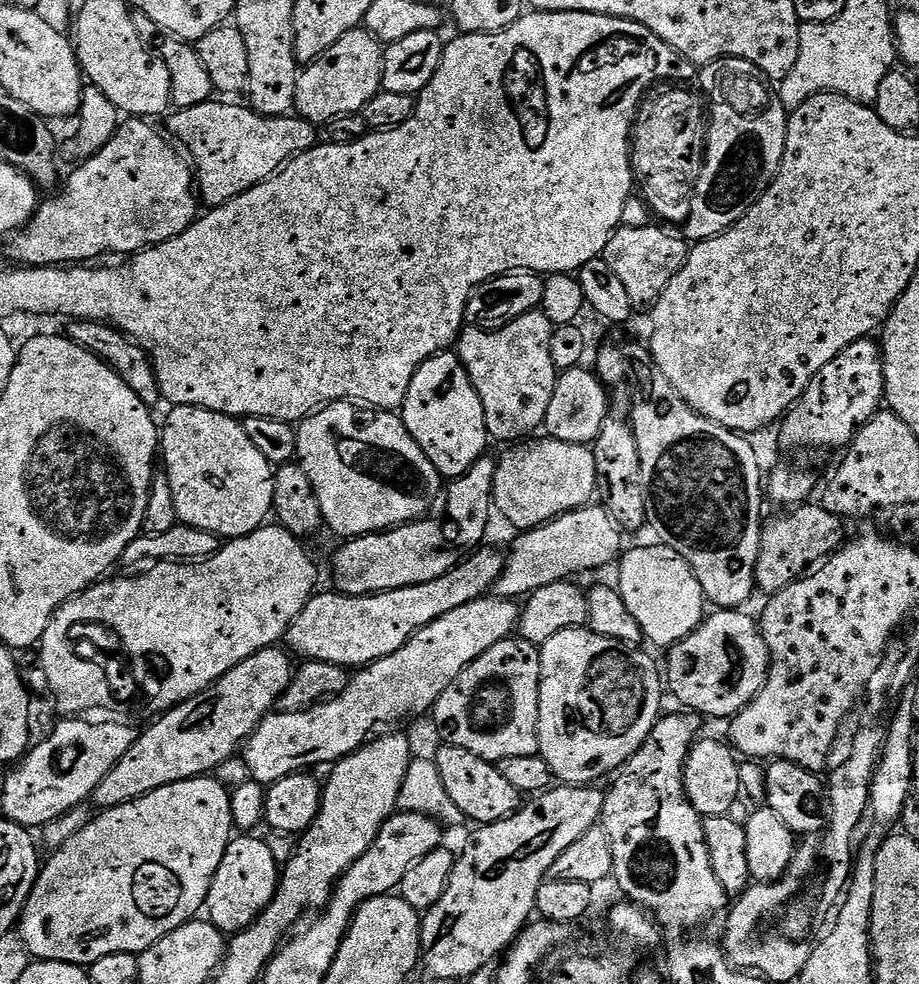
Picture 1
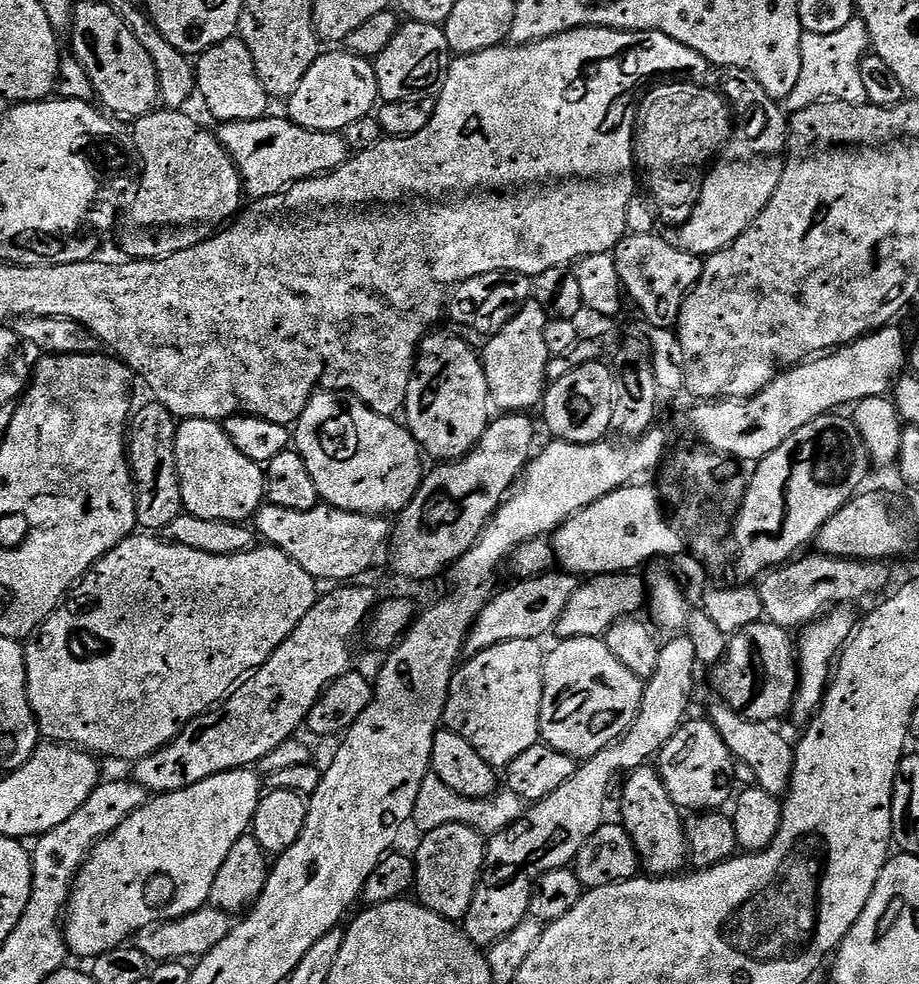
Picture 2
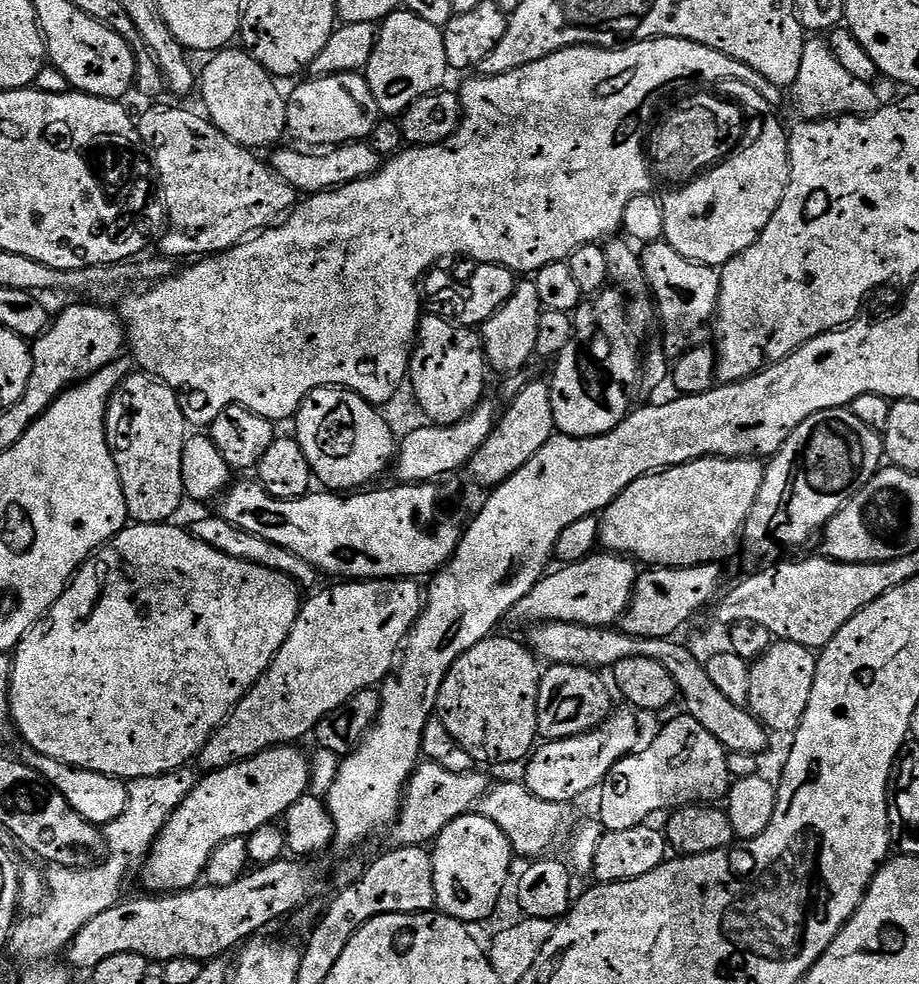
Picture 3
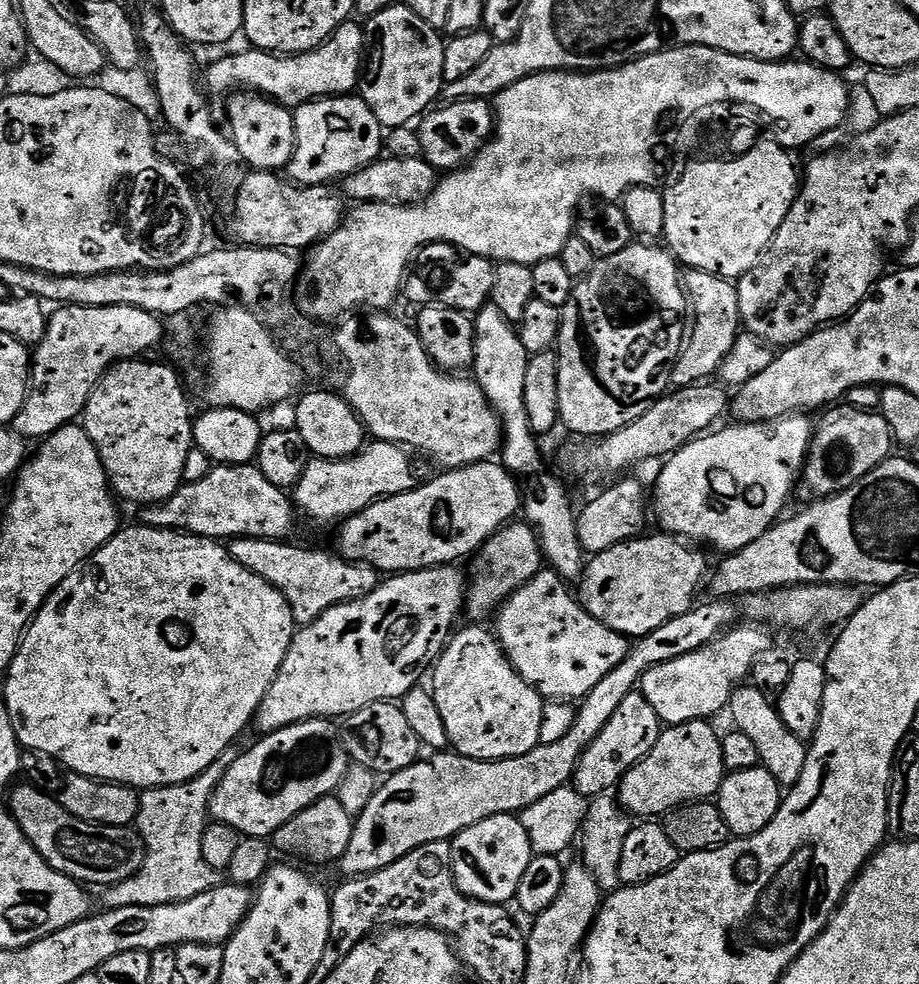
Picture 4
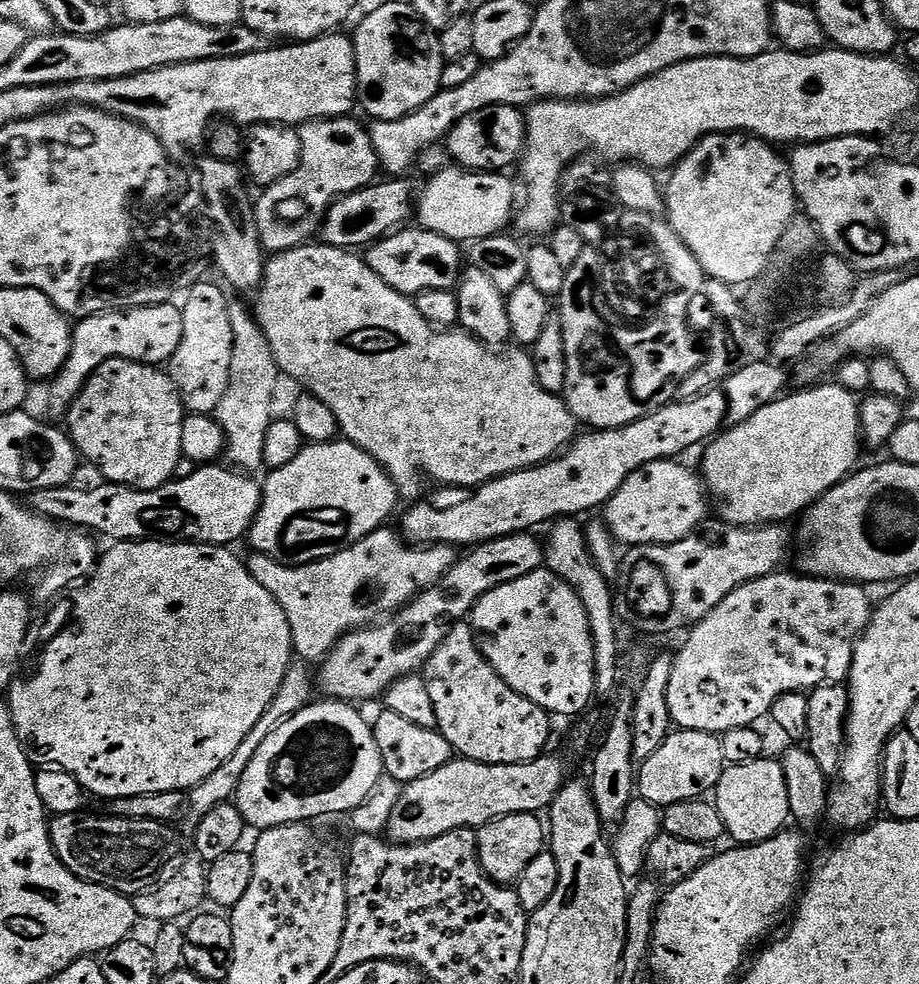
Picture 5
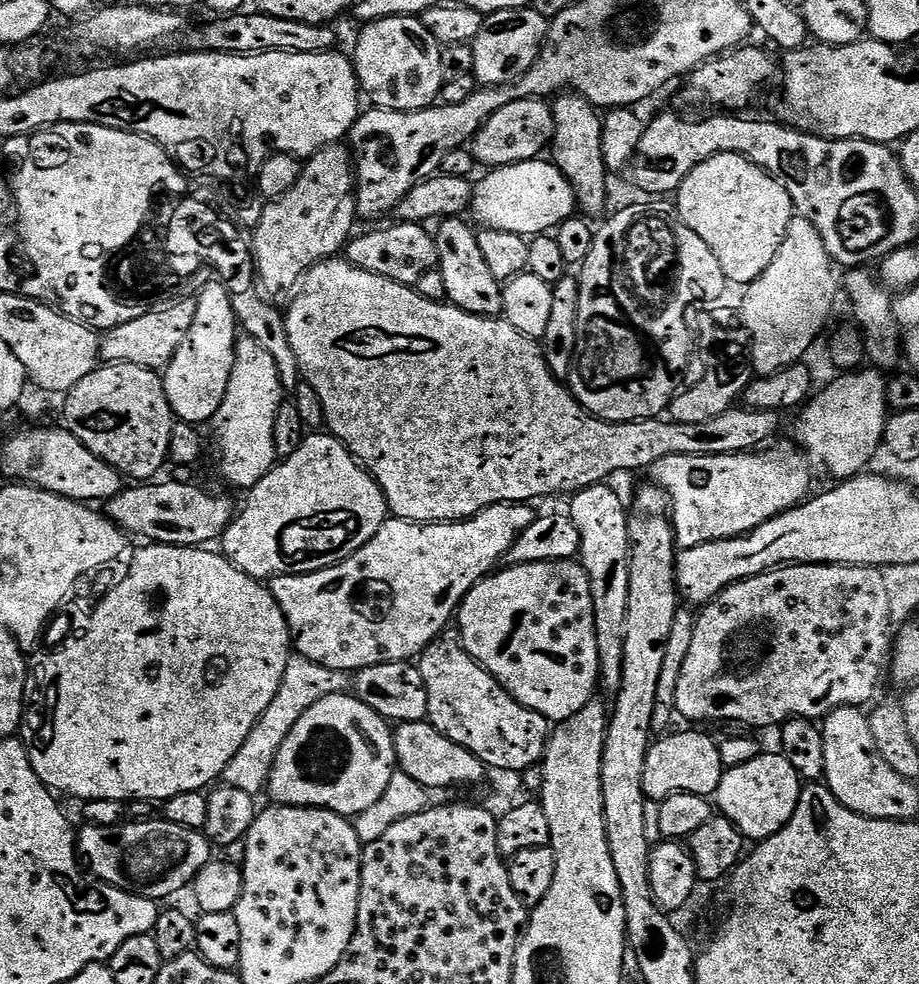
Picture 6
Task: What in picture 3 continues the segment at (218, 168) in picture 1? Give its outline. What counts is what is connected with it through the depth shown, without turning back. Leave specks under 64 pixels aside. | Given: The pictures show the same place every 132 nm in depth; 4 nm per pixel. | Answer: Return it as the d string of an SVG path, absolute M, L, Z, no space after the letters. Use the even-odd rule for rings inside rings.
M354 140L350 144L338 144L327 150L301 150L280 146L271 153L270 166L291 188L300 194L330 192L350 182L358 182L367 176L373 176L380 169L382 156L374 151L371 143ZM277 151L277 152L276 152ZM304 151L304 152L299 152ZM276 152L276 153L275 153ZM316 152L316 153L312 153Z

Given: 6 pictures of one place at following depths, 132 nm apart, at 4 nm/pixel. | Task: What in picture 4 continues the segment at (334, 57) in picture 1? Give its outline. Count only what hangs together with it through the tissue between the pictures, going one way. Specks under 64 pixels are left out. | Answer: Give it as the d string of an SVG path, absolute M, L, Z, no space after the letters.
M326 96L323 100L299 105L294 115L296 149L286 172L297 185L331 185L381 159L386 132L380 127L378 118L374 118L374 110L370 110L363 96Z

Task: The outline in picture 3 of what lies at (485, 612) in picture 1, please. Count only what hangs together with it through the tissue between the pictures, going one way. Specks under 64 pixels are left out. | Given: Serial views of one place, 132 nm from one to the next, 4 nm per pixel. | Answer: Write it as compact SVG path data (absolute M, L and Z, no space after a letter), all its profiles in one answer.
M607 550L597 551L577 564L566 564L549 571L543 580L539 580L511 610L511 619L535 626L545 622L561 624L584 624L587 628L604 628L621 619L628 611L632 594L636 590L638 568L627 556L613 554Z

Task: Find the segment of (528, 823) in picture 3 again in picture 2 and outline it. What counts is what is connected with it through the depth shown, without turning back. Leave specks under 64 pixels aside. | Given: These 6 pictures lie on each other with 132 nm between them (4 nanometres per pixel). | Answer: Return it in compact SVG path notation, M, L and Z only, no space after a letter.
M431 772L423 780L420 799L416 803L412 812L412 824L419 830L419 833L426 833L430 830L436 830L441 826L450 824L468 825L480 835L492 837L511 824L515 824L523 815L524 802L516 794L507 788L501 789L486 799L468 799L465 796L458 795L456 791L450 790L445 783Z

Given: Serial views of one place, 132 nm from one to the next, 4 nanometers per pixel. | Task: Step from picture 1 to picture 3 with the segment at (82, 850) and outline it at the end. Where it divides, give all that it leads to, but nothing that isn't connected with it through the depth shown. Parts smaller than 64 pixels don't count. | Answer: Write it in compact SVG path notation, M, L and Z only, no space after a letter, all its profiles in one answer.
M299 747L268 748L254 758L201 775L194 790L180 803L178 810L172 812L168 823L148 850L142 864L147 891L152 894L171 894L197 887L201 883L204 867L210 862L210 854L214 854L214 850L222 846L222 842L239 836L246 838L254 830L279 821L290 810L290 806L308 792L308 784L311 782L309 753L299 752L296 748Z

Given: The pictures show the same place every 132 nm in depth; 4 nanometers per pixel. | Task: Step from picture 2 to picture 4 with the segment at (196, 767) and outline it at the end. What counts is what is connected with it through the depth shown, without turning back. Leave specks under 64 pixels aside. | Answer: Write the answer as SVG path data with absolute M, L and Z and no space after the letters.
M444 564L441 568L423 568L417 572L401 572L399 574L389 575L387 578L381 579L380 583L376 585L376 589L370 594L359 596L357 600L351 600L345 604L334 606L330 610L326 610L326 612L319 616L314 622L303 625L303 627L297 631L296 635L292 637L292 645L286 654L286 658L282 662L282 666L278 670L276 680L270 686L266 698L262 698L262 706L258 706L256 719L254 721L254 728L257 728L257 733L267 734L277 732L286 726L297 724L303 720L343 718L371 704L403 701L405 694L408 693L411 688L415 688L421 683L420 675L422 675L424 671L425 675L425 673L429 671L433 661L444 651L444 645L448 643L450 637L453 635L454 629L457 627L456 619L462 616L462 613L465 611L466 580L464 584L464 576L458 569L459 567L451 564Z

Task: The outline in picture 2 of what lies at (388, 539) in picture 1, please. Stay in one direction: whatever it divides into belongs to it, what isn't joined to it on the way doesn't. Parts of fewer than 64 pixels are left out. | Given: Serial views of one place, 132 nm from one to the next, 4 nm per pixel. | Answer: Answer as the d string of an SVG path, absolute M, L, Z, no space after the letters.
M500 414L497 417L497 420L495 417L489 423L476 447L465 454L462 460L437 463L436 469L433 472L431 469L421 480L416 496L404 507L397 519L401 520L394 524L390 536L390 564L392 560L392 568L398 575L408 580L432 580L443 568L444 571L451 569L479 542L484 527L504 503L513 485L521 479L534 452L532 443L536 440L536 428L532 425L533 417L528 414Z

